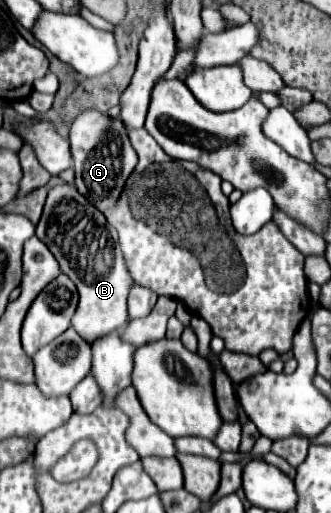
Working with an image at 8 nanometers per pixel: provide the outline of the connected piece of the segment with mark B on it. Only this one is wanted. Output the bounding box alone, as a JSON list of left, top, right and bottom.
[36,185,134,341]

